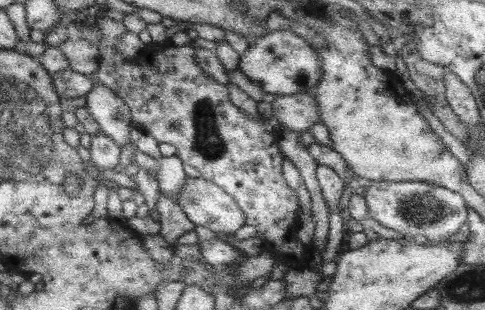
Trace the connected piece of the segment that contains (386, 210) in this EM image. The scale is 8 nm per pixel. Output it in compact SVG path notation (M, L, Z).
M375 181L373 185L367 187L362 194L368 206L368 216L377 220L383 226L401 233L408 240L425 240L431 243L438 243L446 240L459 228L468 222L468 212L465 206L464 197L458 192L453 192L448 188L429 185L425 181Z

